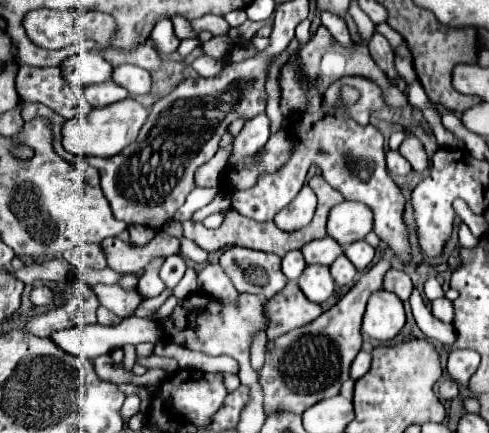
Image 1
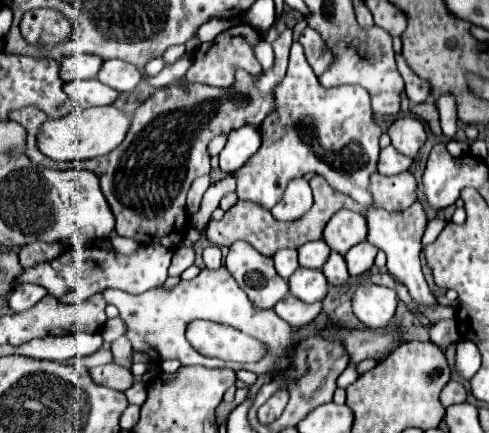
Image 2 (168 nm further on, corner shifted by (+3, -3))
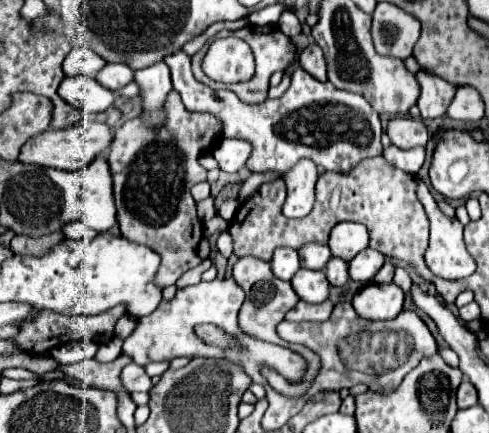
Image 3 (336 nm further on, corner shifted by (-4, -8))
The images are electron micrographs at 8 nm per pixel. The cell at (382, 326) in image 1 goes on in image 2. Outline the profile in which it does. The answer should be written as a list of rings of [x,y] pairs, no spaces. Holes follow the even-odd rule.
[[[362,283],[352,295],[352,311],[368,329],[384,329],[396,311],[396,291],[374,283]]]

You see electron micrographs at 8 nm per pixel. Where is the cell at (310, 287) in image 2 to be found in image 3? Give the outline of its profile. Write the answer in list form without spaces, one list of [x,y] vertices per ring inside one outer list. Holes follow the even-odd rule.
[[[301,268],[293,278],[291,278],[293,290],[303,302],[311,304],[321,304],[323,300],[329,298],[329,280],[325,272],[321,270],[305,270]]]

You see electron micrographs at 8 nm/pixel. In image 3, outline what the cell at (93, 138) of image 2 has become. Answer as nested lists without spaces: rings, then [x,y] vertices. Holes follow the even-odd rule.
[[[81,120],[69,128],[63,130],[53,130],[49,128],[47,132],[41,132],[39,136],[33,136],[23,144],[19,162],[27,164],[39,164],[39,166],[51,166],[59,170],[79,170],[87,166],[91,160],[95,160],[99,154],[103,154],[113,140],[113,130],[97,120]]]

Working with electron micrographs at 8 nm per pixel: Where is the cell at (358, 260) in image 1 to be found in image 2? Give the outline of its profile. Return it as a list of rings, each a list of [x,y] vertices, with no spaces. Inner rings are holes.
[[[362,241],[358,245],[354,245],[346,255],[346,263],[348,263],[348,271],[352,277],[356,275],[362,275],[366,271],[370,271],[370,267],[374,265],[374,257],[378,253],[378,247],[374,247],[372,243],[368,241]]]

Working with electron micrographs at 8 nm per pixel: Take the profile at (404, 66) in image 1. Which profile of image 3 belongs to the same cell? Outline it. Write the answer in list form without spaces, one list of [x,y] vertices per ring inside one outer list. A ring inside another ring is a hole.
[[[417,72],[415,78],[421,88],[421,96],[417,100],[417,106],[421,110],[421,118],[427,120],[427,118],[445,116],[447,106],[451,104],[457,88],[451,86],[449,82],[445,82],[443,78],[431,76],[427,72]]]

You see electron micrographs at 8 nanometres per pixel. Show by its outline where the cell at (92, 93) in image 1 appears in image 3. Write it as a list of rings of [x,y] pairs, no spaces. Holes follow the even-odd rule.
[[[89,76],[65,78],[59,86],[59,96],[67,104],[81,108],[85,114],[105,112],[115,102],[115,94]]]

